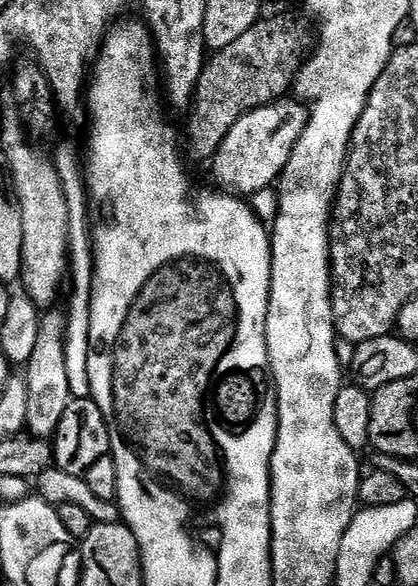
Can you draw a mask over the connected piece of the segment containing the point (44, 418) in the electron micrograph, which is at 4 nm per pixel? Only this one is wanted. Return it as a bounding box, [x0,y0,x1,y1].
[24,306,72,438]

